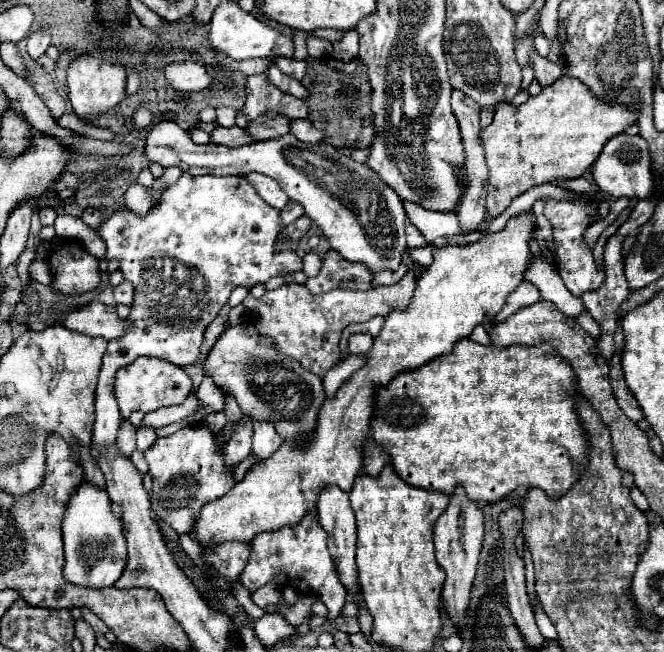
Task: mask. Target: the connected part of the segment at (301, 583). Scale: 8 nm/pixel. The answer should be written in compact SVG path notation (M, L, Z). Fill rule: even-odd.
M309 510L295 526L285 526L275 532L263 532L251 542L253 552L239 576L239 582L249 592L255 592L269 582L279 586L293 586L299 594L319 596L329 610L329 618L337 618L345 604L345 586L339 582L333 558L327 552L327 538L327 532L319 524L317 510Z

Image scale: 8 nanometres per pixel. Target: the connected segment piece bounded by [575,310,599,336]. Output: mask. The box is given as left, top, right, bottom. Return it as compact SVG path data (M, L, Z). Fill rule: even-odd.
M583 310L579 316L575 316L575 322L581 324L581 326L591 334L591 336L597 336L597 334L599 334L599 326L597 326L597 322L589 316L587 310Z

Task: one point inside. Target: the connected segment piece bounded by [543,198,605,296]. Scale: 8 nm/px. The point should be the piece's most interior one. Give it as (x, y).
(575, 263)

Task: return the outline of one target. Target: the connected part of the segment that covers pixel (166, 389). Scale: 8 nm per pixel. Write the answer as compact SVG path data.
M149 356L137 358L133 364L121 368L121 372L117 372L115 376L115 396L117 396L121 416L125 420L127 420L127 412L133 412L133 410L153 412L163 406L181 404L189 396L189 392L193 392L193 382L181 366L169 364L165 360L149 358Z

